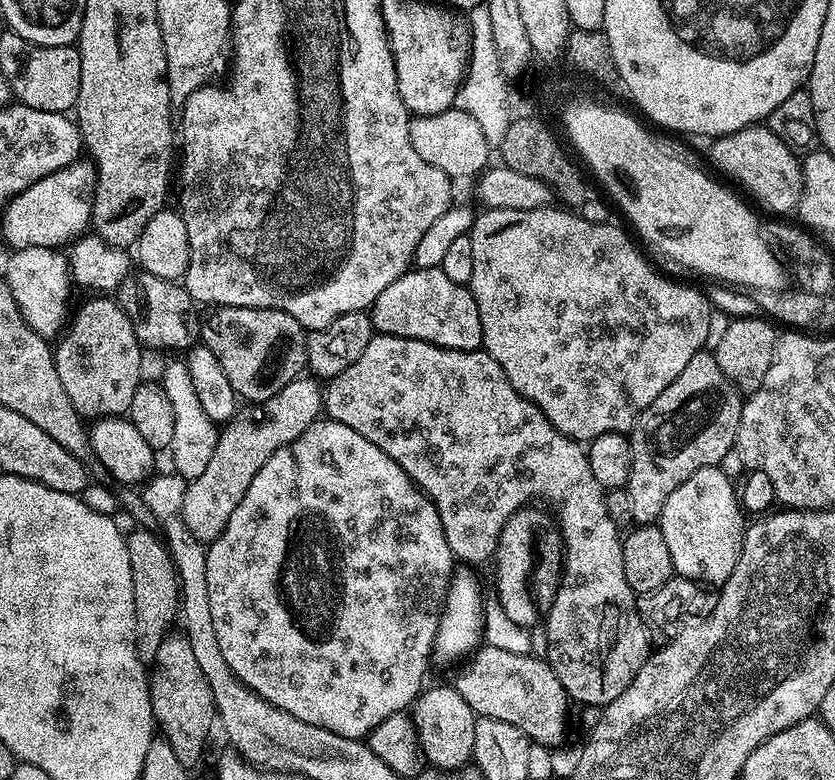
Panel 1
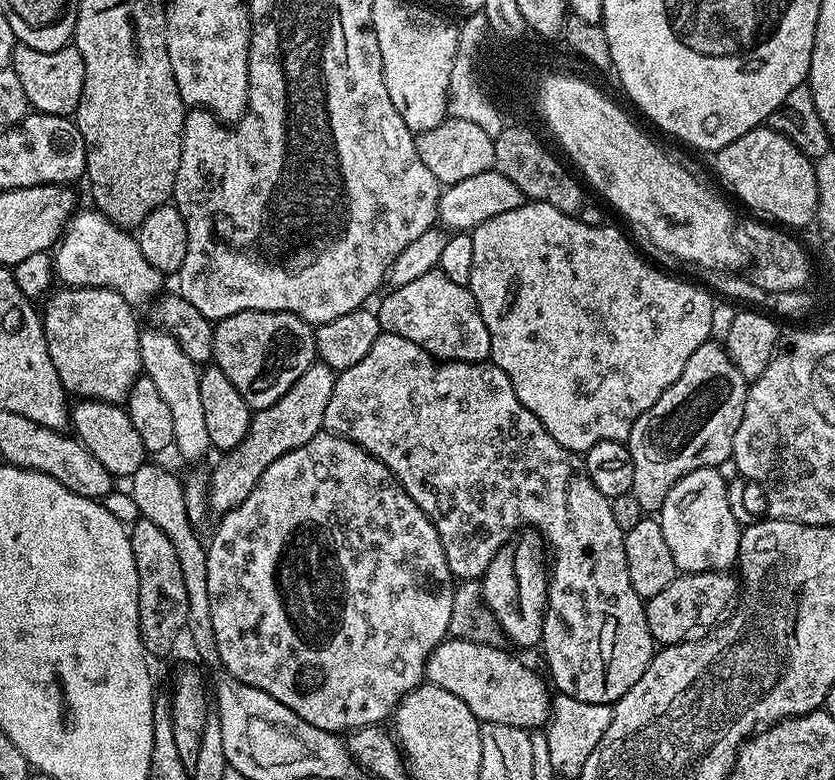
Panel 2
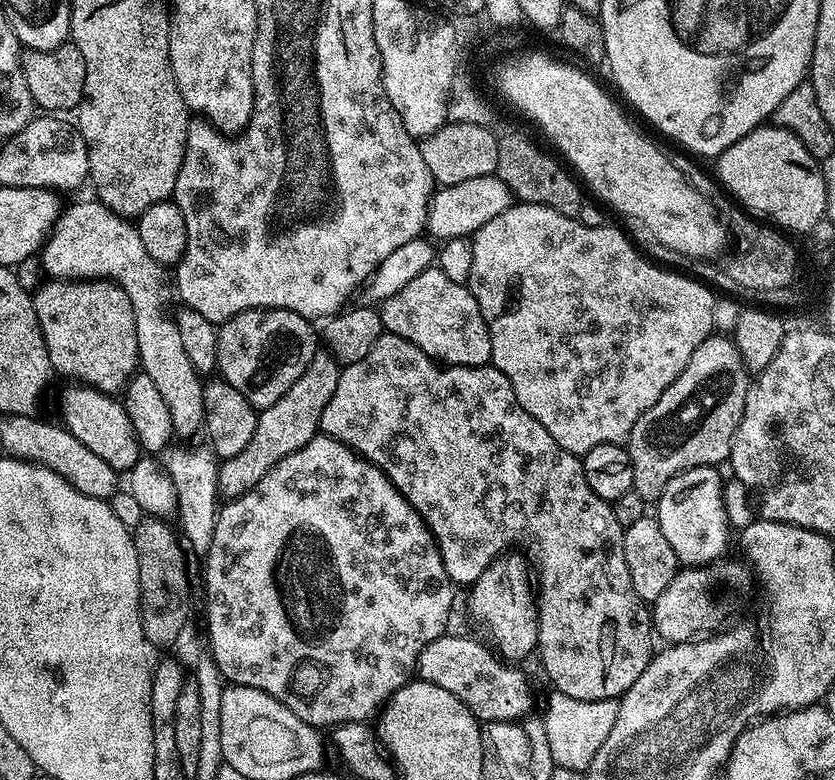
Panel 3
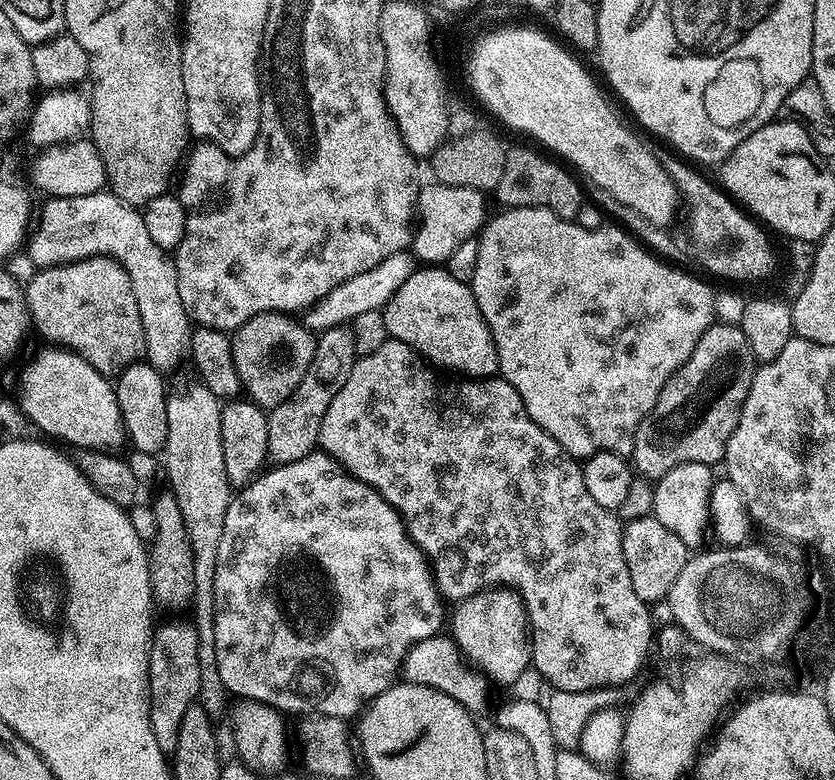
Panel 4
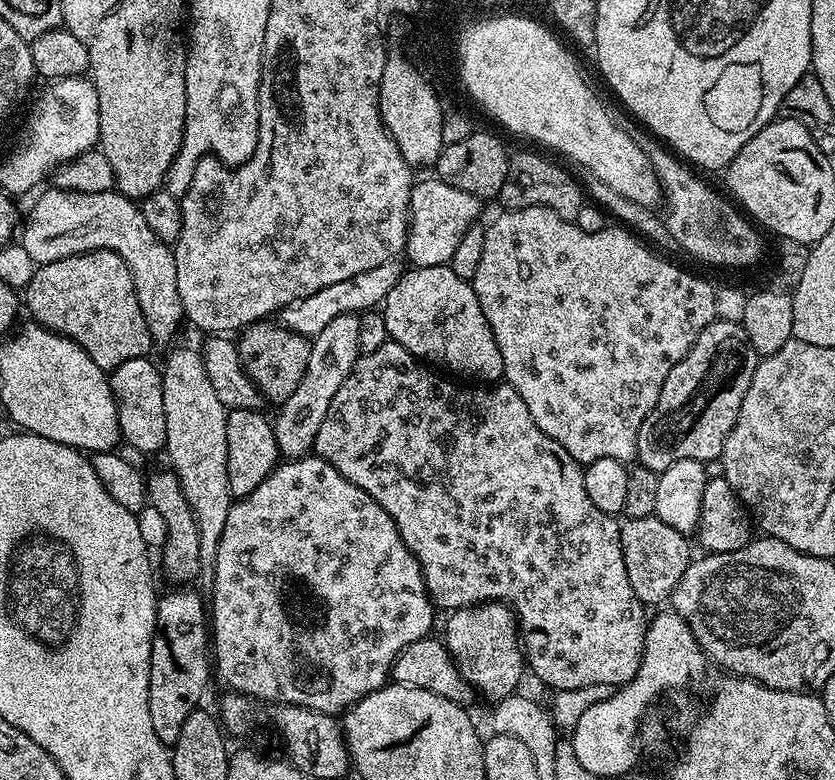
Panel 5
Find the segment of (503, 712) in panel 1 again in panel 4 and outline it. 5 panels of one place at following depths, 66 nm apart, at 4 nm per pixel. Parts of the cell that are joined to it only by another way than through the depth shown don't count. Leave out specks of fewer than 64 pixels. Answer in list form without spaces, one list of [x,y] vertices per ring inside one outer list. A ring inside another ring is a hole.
[[[437,634],[419,640],[406,654],[402,676],[407,683],[430,686],[442,694],[450,694],[450,698],[454,698],[467,712],[473,714],[480,714],[488,704],[488,687],[490,687],[488,677],[480,668],[465,659],[455,640],[448,634]]]

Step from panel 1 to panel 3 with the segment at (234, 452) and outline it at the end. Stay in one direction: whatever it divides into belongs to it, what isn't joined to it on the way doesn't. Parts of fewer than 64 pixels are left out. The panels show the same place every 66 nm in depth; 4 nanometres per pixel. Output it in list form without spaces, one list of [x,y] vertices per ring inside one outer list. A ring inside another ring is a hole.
[[[317,351],[315,358],[310,362],[310,366],[274,402],[274,406],[263,409],[256,418],[256,430],[254,438],[250,440],[250,446],[230,460],[223,461],[219,465],[219,495],[224,498],[235,498],[244,492],[249,492],[258,482],[262,482],[264,475],[270,469],[275,468],[282,458],[294,454],[306,442],[310,442],[320,432],[320,419],[322,410],[326,410],[326,402],[330,402],[330,397],[334,395],[334,389],[338,387],[340,377],[341,361],[333,355],[331,351]]]

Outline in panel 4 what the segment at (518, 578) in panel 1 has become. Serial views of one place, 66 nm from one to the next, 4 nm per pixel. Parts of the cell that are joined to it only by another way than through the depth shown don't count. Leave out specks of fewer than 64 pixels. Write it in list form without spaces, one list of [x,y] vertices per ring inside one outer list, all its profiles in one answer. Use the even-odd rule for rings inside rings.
[[[493,586],[466,596],[451,609],[450,635],[456,645],[489,681],[512,684],[532,663],[530,625],[524,599],[520,593],[508,586]]]

